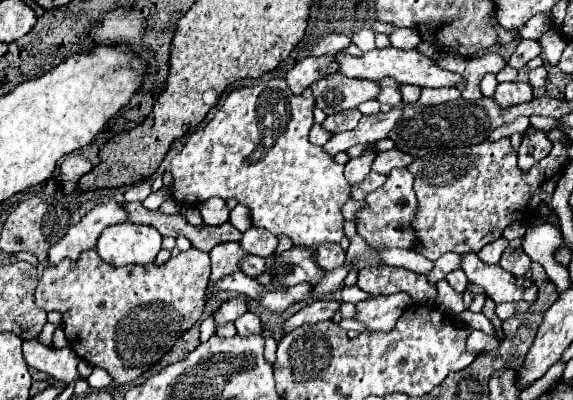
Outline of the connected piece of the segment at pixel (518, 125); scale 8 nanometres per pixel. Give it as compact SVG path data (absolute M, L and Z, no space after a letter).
M520 116L520 118L516 118L516 120L508 122L506 126L500 126L500 128L496 128L496 130L490 134L490 138L492 138L492 140L500 140L500 138L504 138L504 136L512 136L514 132L520 132L520 134L522 134L522 132L524 132L528 126L530 126L528 118Z

